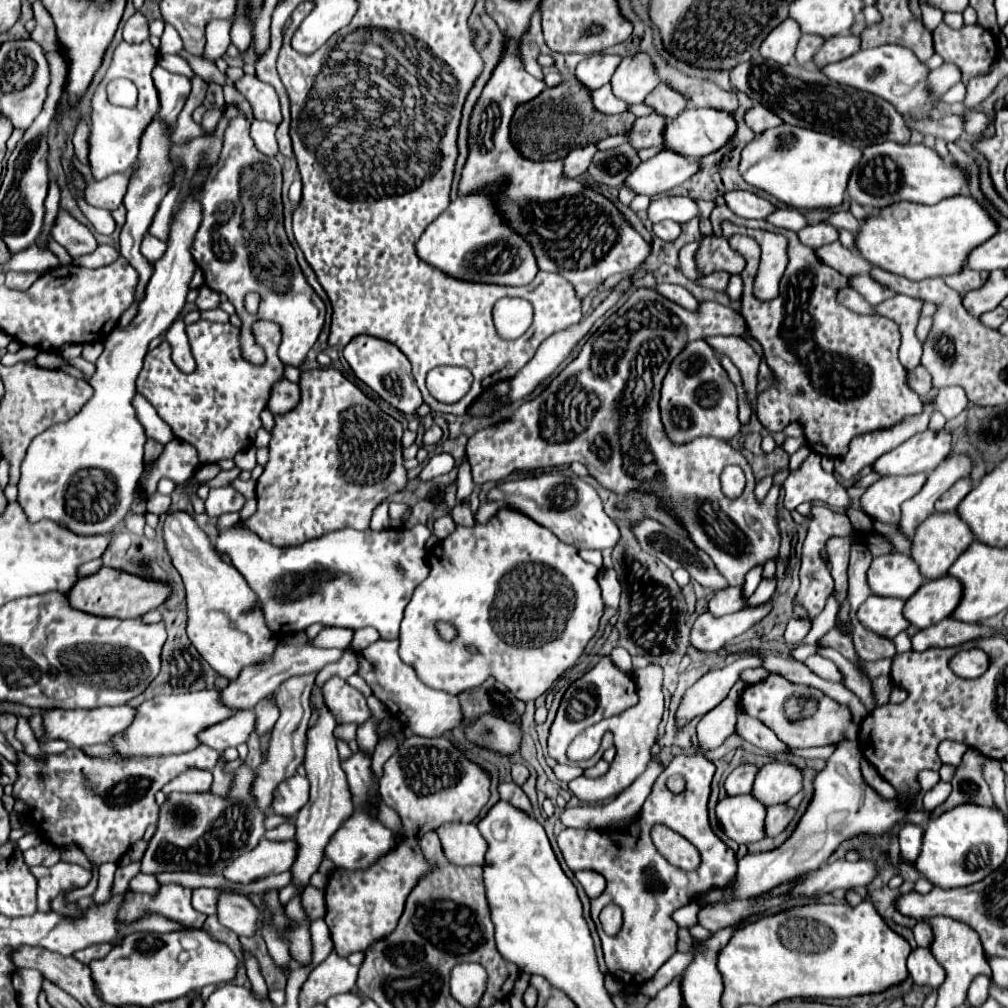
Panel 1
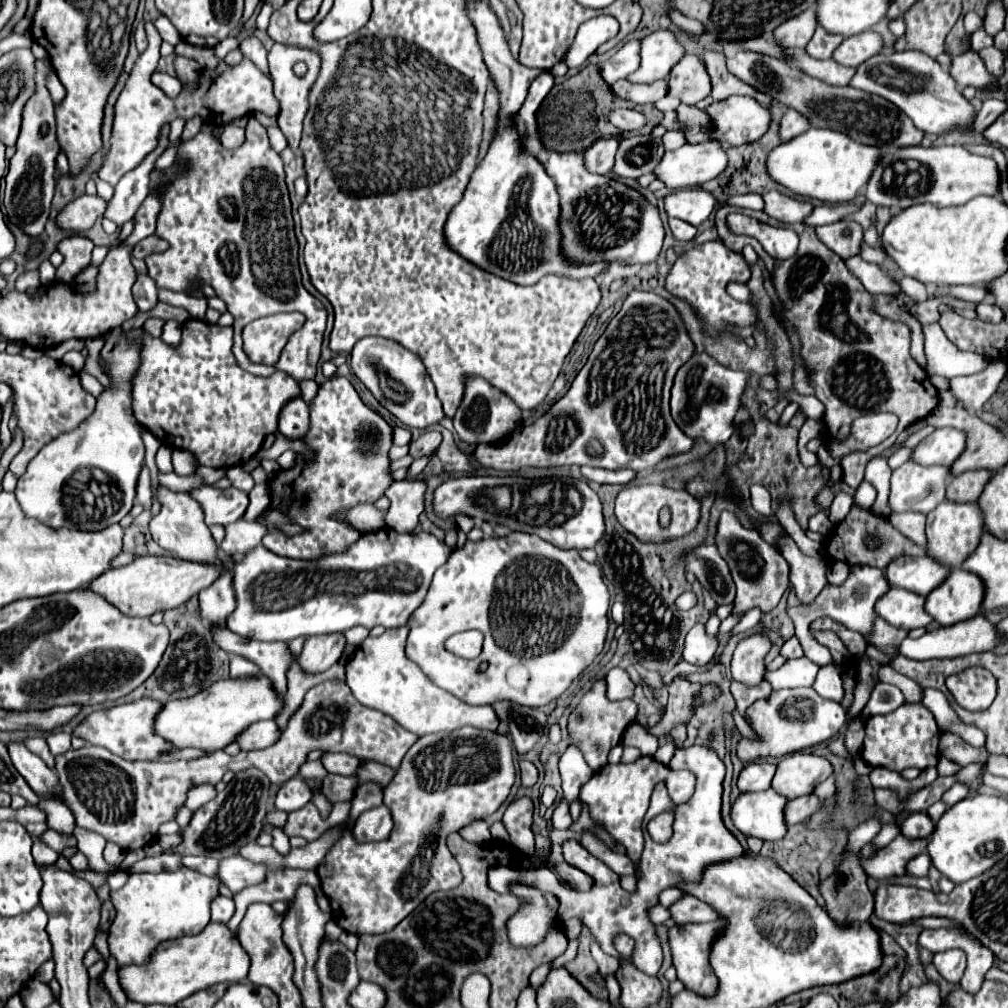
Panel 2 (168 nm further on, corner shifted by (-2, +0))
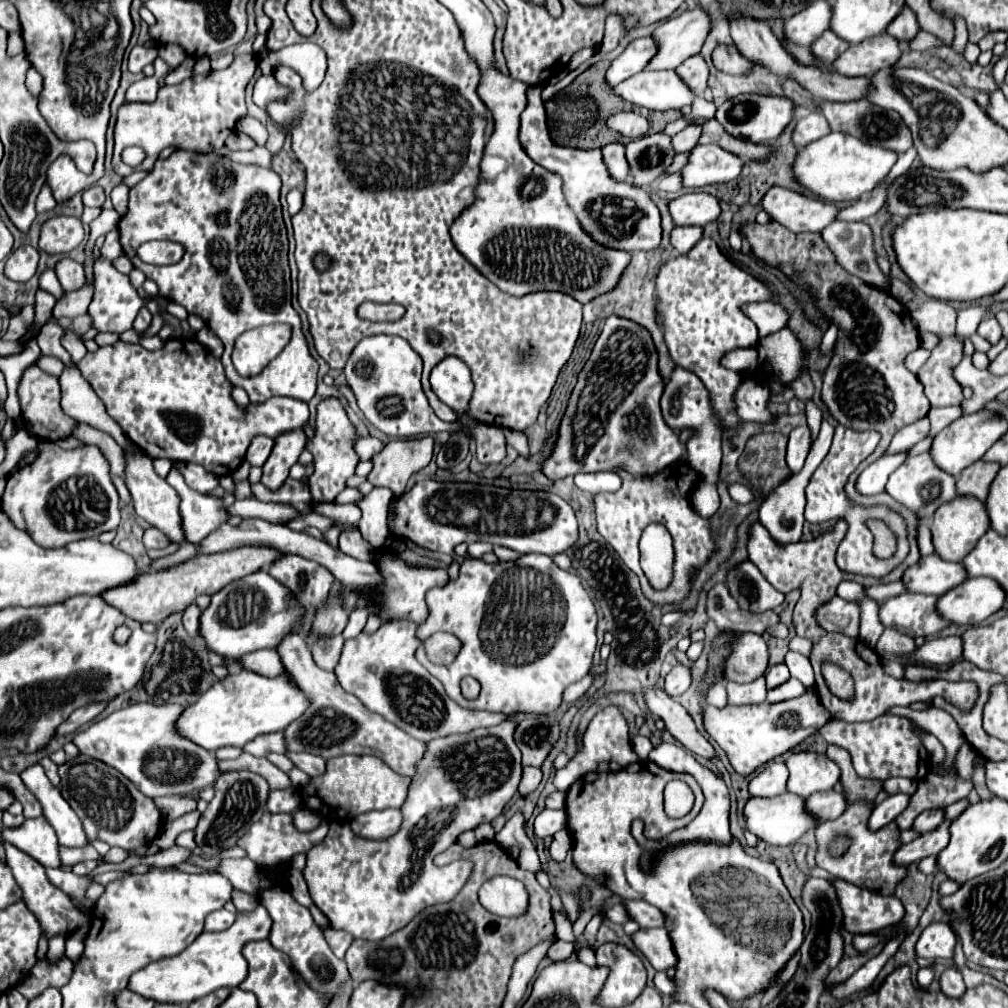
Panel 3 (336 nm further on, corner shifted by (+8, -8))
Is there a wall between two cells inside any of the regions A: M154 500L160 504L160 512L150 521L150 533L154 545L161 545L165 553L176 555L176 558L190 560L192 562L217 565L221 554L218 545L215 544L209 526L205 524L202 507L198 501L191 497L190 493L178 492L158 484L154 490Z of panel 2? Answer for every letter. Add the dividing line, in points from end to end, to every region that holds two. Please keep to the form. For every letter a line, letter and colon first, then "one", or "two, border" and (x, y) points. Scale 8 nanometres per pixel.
A: one

